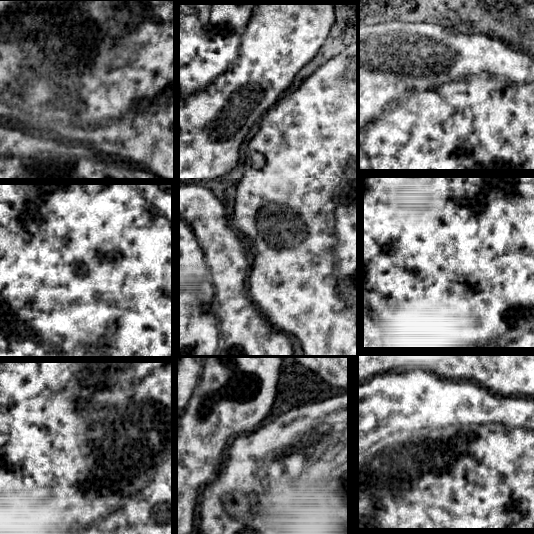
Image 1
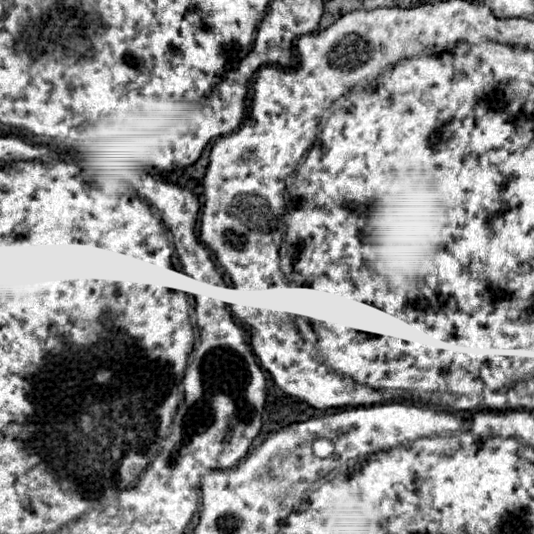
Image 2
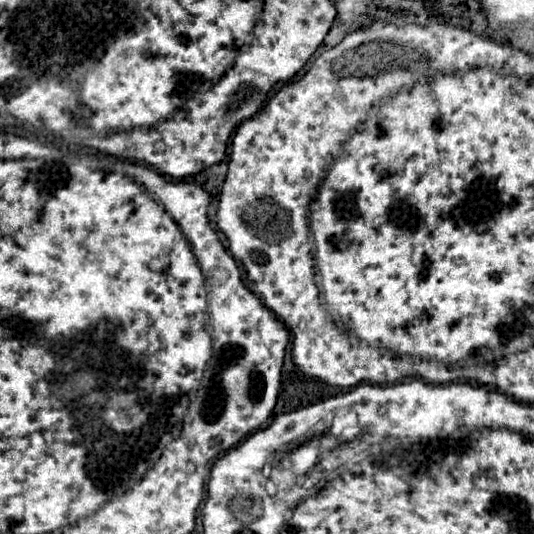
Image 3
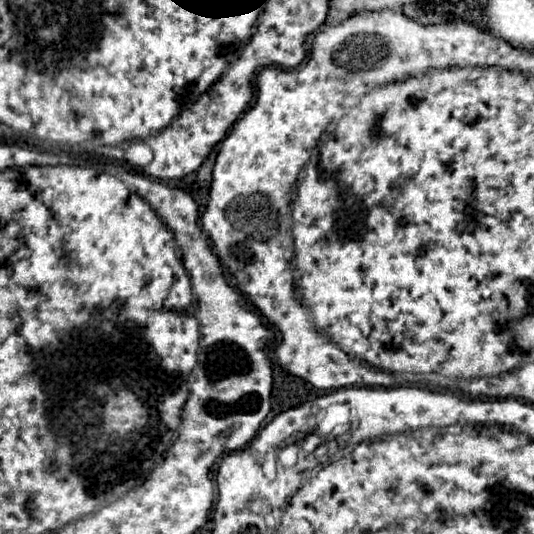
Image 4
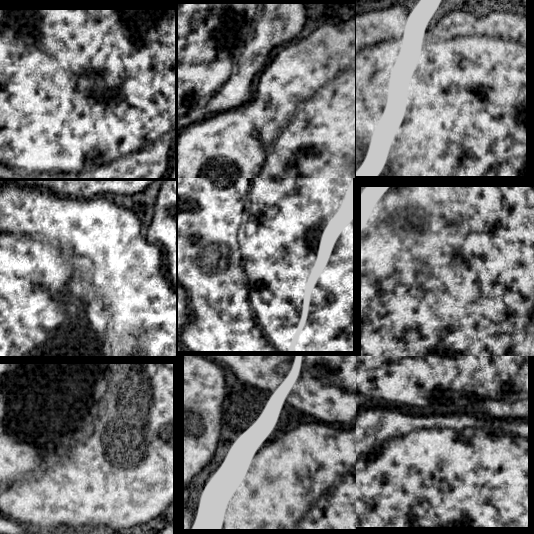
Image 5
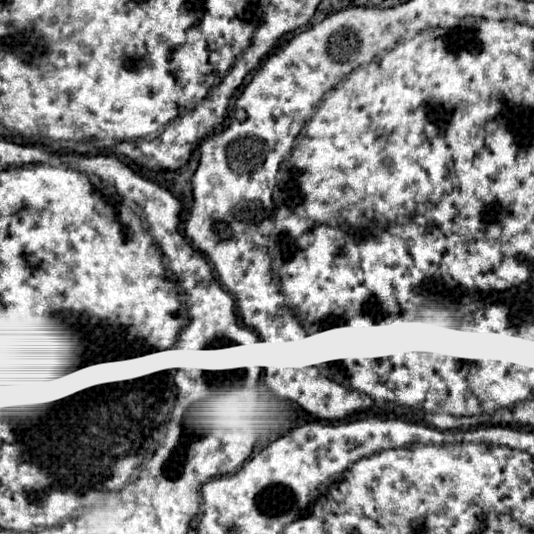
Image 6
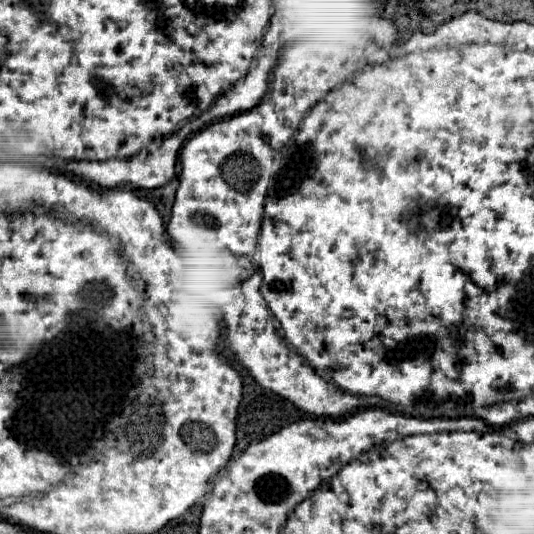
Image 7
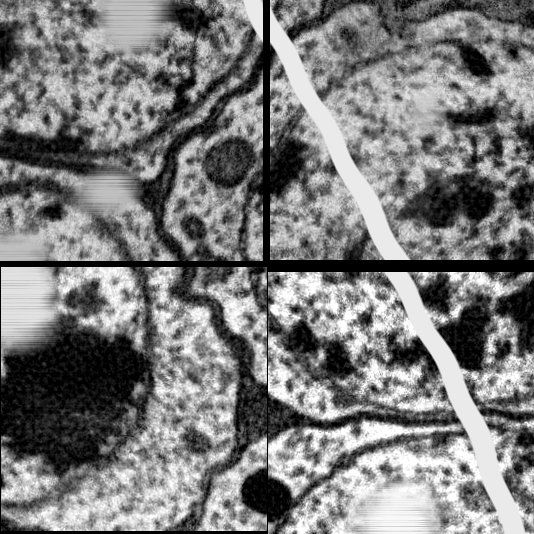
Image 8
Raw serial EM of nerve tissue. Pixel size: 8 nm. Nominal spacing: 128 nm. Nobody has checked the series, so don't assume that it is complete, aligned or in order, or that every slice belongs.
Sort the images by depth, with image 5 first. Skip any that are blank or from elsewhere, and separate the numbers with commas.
5, 7, 8, 6, 2, 4, 3, 1

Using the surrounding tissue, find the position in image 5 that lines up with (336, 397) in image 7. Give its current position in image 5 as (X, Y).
(339, 395)

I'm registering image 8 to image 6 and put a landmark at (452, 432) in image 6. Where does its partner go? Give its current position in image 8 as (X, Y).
(445, 424)

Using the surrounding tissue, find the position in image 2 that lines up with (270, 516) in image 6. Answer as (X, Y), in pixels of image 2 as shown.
(268, 511)

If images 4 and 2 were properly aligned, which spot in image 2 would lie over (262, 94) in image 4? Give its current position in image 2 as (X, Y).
(267, 93)

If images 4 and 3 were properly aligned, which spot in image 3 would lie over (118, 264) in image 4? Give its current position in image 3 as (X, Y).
(116, 264)

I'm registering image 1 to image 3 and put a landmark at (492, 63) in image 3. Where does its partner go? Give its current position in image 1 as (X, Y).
(499, 60)

